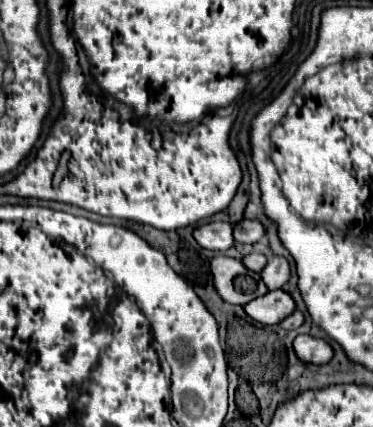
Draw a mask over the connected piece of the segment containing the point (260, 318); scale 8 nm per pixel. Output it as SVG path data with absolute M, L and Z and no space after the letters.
M276 289L276 291L268 291L264 297L258 297L256 301L250 301L248 305L244 305L244 309L258 323L276 325L284 317L296 311L296 303L286 291Z

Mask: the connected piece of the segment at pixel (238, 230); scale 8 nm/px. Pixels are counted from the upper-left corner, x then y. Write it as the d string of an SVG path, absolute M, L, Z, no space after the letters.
M242 219L240 223L234 225L234 239L238 243L254 245L262 237L266 237L266 227L260 221L256 221L256 219Z

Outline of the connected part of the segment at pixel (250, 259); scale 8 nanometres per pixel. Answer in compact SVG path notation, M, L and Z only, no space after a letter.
M250 253L250 255L246 255L246 257L242 259L242 263L248 265L248 269L252 269L252 271L256 271L256 273L260 273L260 271L264 269L266 261L268 261L268 259L266 259L264 255L260 255L260 253Z

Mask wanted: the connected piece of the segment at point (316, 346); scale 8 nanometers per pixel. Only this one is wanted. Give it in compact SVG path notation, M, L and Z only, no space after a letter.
M298 335L294 339L294 351L302 361L316 363L316 365L328 363L334 355L334 349L330 347L328 341L312 337L312 335Z

